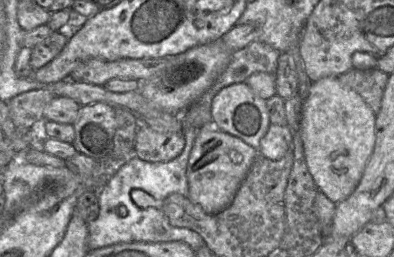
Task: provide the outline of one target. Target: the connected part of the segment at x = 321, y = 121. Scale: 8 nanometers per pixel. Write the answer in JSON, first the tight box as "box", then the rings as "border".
{"box":[299,77,376,204],"border":[[[324,77],[313,82],[303,101],[299,133],[306,163],[318,189],[335,204],[350,196],[362,178],[376,143],[376,116],[364,99],[353,89],[343,85],[339,77]]]}

